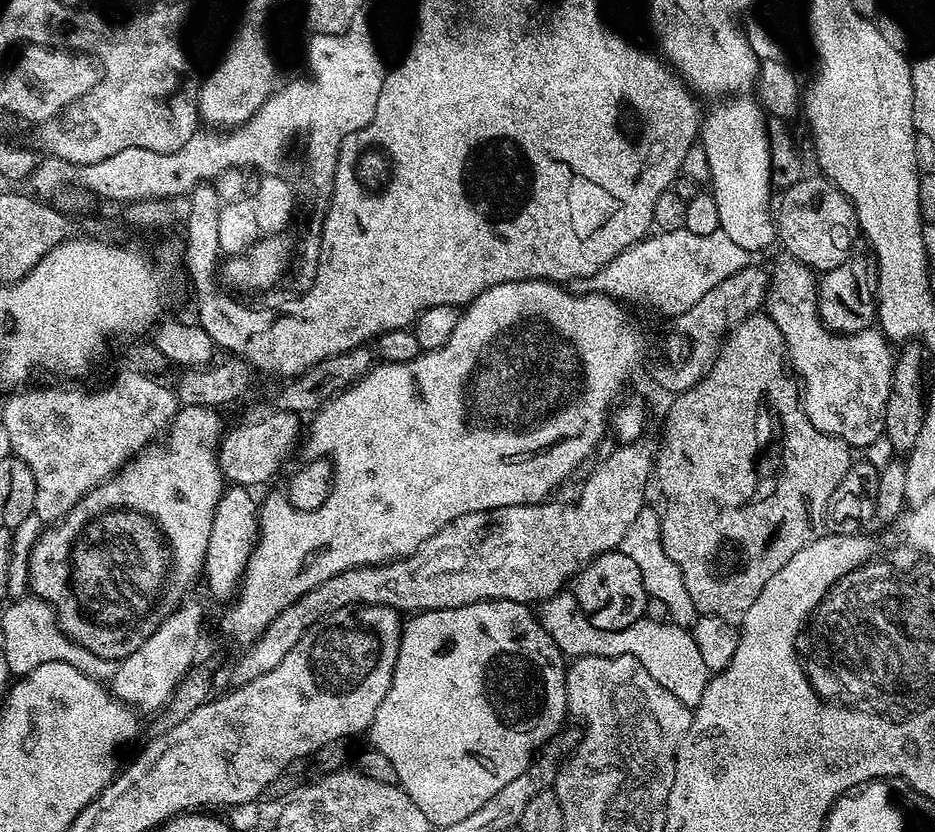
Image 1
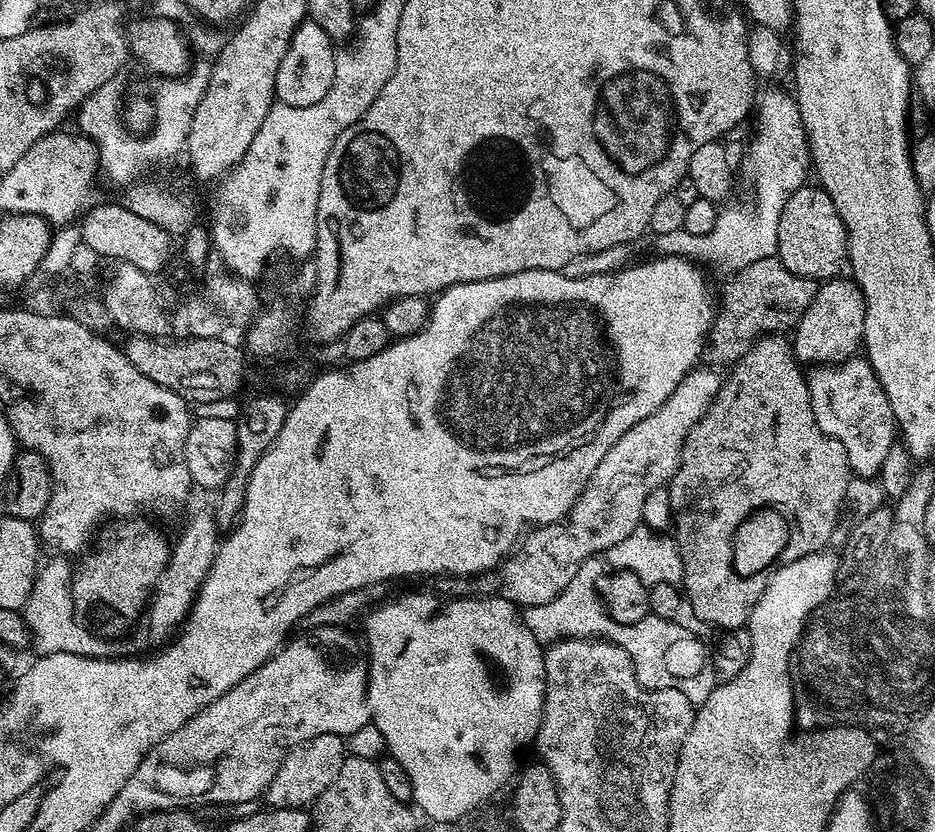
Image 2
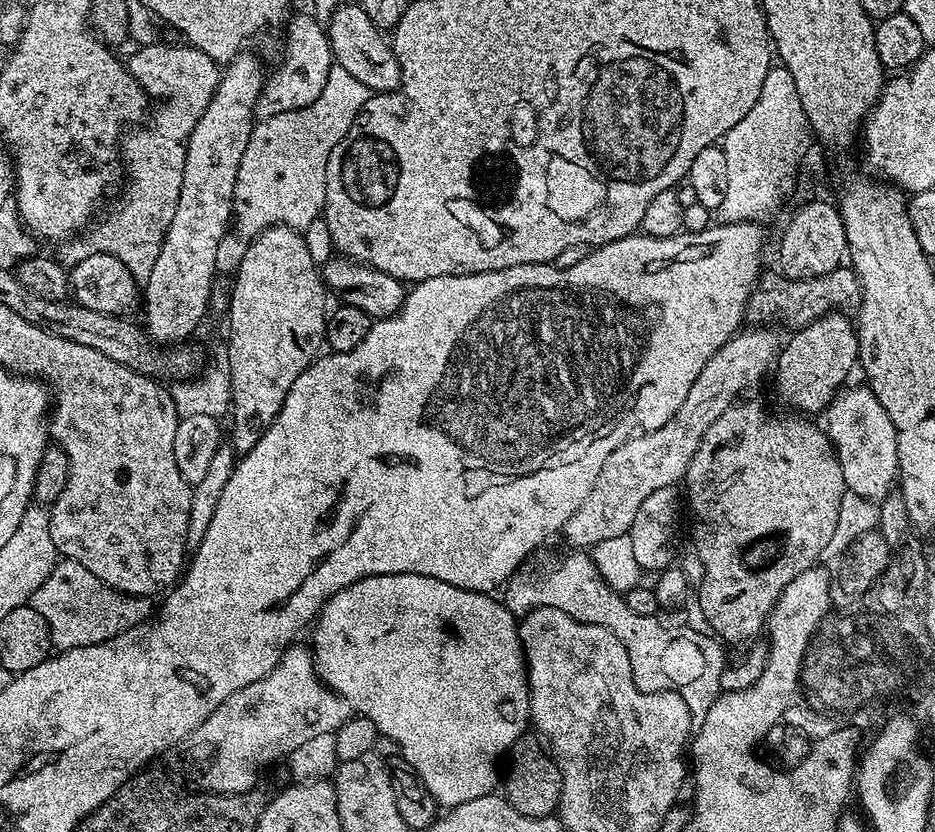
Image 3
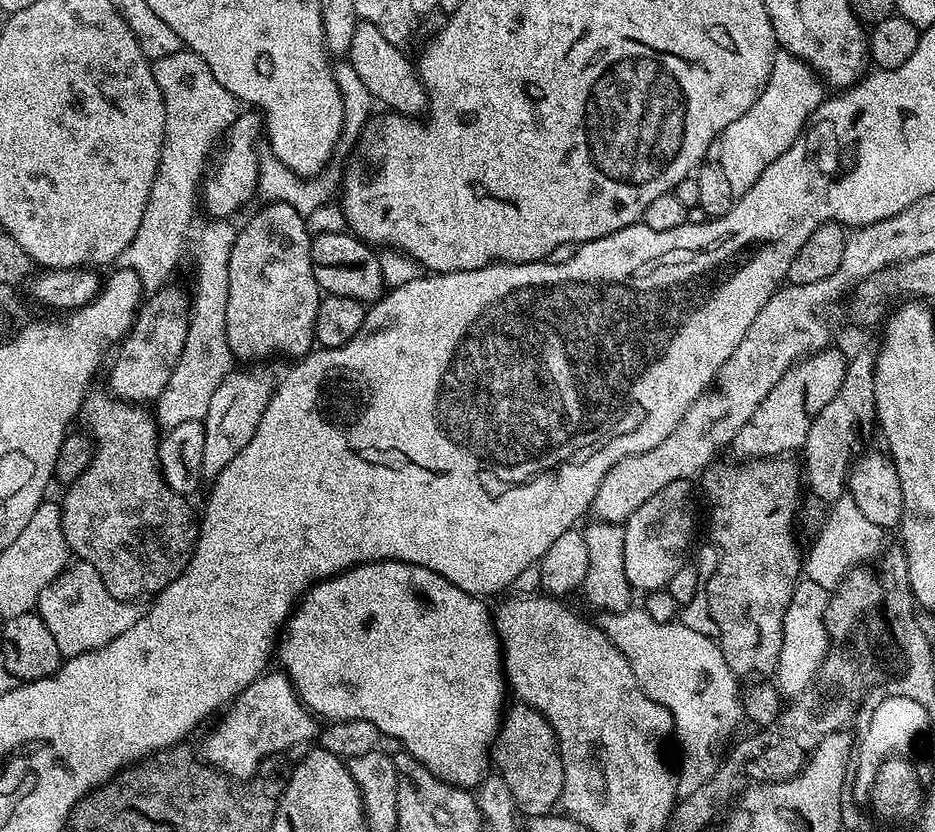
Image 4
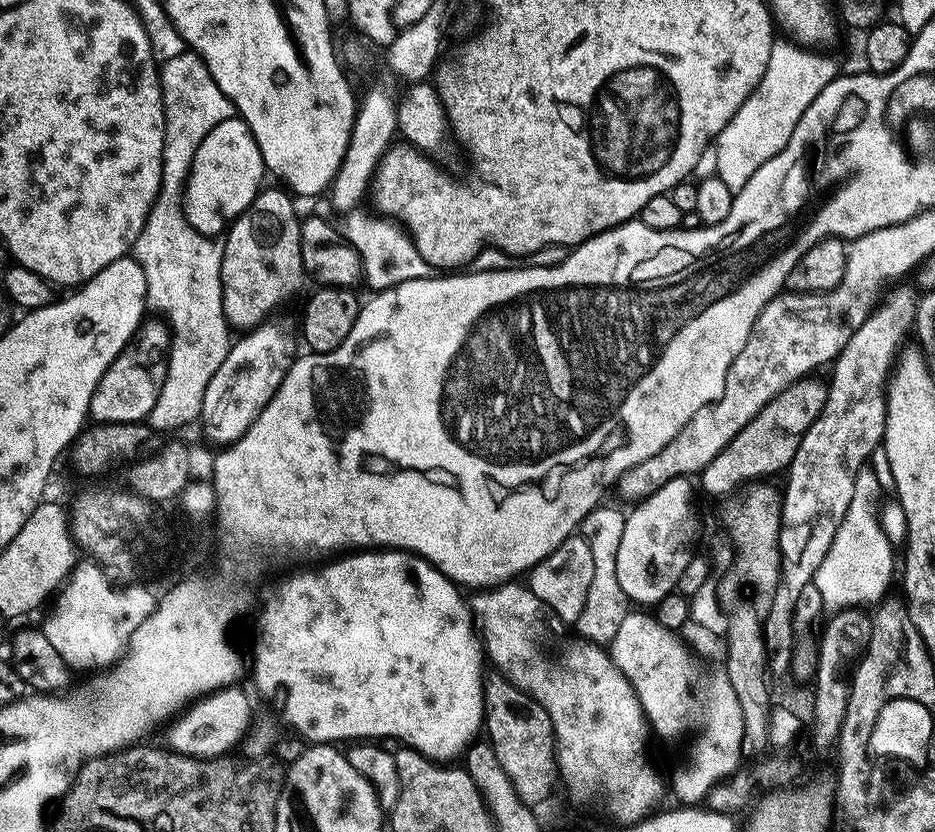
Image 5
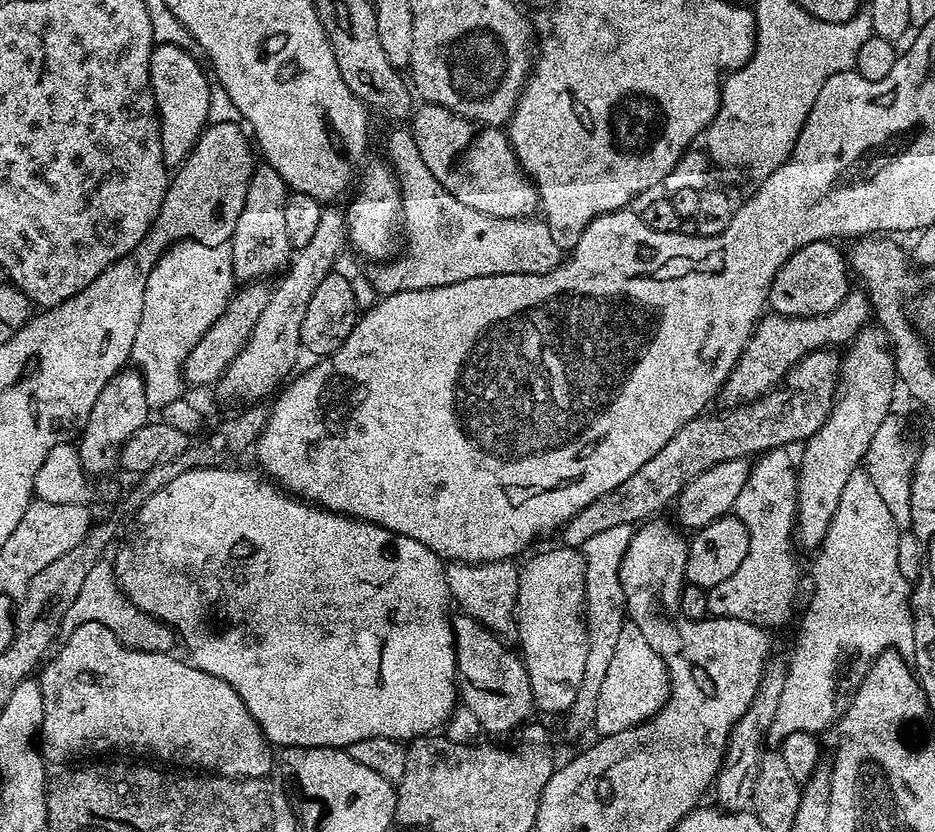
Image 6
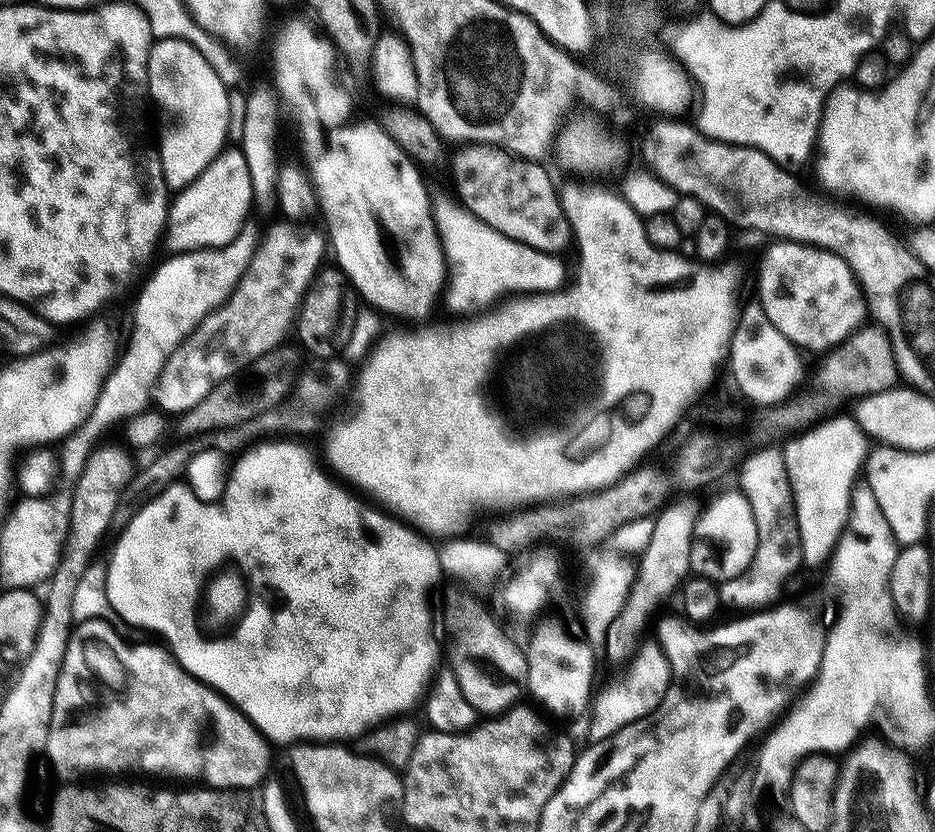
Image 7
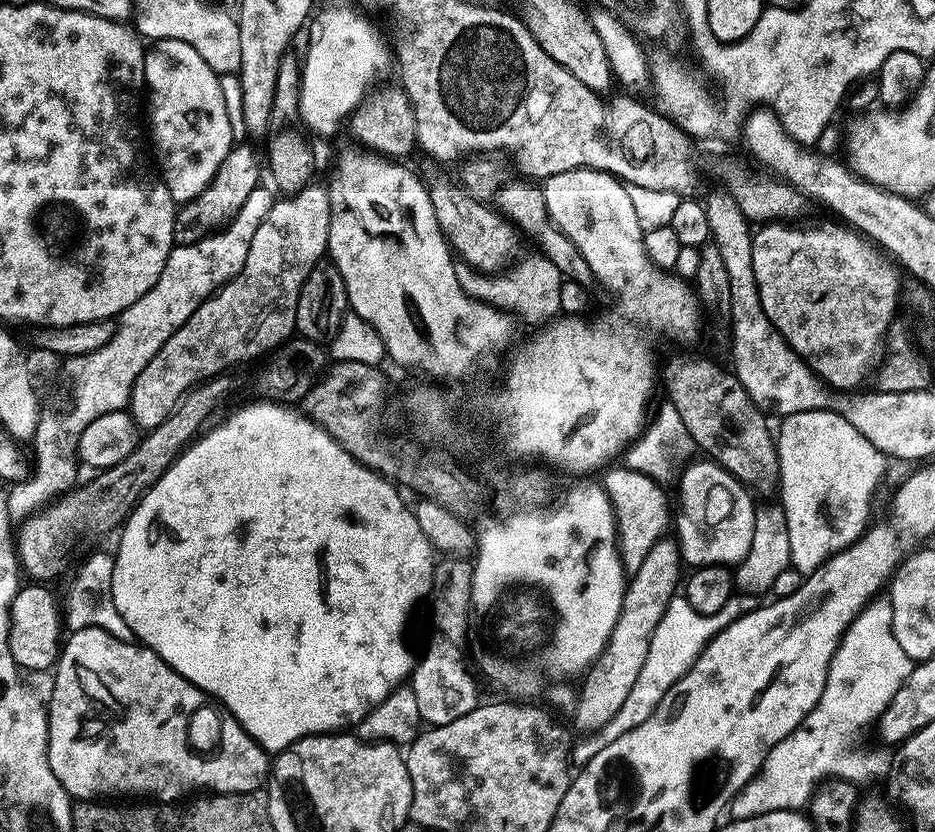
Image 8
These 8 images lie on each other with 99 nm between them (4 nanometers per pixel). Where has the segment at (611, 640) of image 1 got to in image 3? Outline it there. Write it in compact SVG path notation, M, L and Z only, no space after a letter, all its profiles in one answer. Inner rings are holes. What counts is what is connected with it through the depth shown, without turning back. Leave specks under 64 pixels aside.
M584 550L576 551L580 552L570 553L549 576L536 576L532 580L532 576L527 570L515 572L502 589L502 603L517 618L523 618L526 614L530 614L533 608L554 606L554 610L562 610L562 614L570 614L570 618L574 618L579 624L593 624L610 630L610 634L614 634L614 638L618 638L618 642L622 642L622 646L626 646L626 654L630 654L632 677L638 690L643 692L677 692L692 711L693 717L703 718L721 693L720 679L726 663L726 652L720 649L722 647L721 641L713 638L707 631L704 631L705 633L698 632L699 630L693 630L687 626L671 628L670 625L660 621L659 615L634 614L634 610L630 610L627 599L610 586L606 586L606 582L600 577L594 566L591 555Z

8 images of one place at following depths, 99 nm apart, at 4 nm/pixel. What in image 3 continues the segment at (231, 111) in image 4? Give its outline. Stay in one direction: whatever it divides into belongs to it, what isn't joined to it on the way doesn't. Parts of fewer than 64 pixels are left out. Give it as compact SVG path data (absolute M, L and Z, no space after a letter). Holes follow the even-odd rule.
M187 42L179 43L142 44L132 57L127 57L128 69L154 105L150 116L152 125L137 127L123 137L120 156L126 169L126 180L128 176L128 197L121 202L116 217L109 224L97 223L83 234L63 241L58 253L61 264L73 266L88 255L105 252L120 259L137 282L147 282L150 278L150 270L154 270L154 262L158 262L158 250L170 222L174 222L188 139L194 126L198 126L198 118L202 118L206 106L210 106L222 71L221 65L202 54L202 50Z

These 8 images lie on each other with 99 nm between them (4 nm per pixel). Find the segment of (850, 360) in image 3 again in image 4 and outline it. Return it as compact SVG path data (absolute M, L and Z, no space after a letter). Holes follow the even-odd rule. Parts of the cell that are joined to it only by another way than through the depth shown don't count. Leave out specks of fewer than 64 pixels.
M836 346L813 352L811 356L806 356L798 363L792 364L790 370L786 370L786 374L782 374L782 378L778 378L778 383L770 389L770 394L766 394L766 398L762 398L762 402L758 402L758 410L754 410L754 414L750 414L746 426L742 426L742 430L738 430L738 434L730 445L730 452L736 455L733 457L740 462L766 460L770 456L792 454L795 448L796 451L803 449L806 434L810 430L814 418L818 418L818 414L822 414L822 409L833 400L834 394L838 394L838 386L842 386L842 378L846 378L847 369L848 360L836 349Z

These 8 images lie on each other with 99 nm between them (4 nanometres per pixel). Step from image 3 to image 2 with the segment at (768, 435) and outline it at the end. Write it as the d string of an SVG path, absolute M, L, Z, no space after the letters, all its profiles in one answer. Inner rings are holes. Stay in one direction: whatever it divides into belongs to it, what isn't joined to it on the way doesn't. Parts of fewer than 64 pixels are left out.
M787 335L761 336L742 359L731 365L729 372L732 373L721 383L718 394L706 410L704 417L690 430L680 455L678 470L666 485L670 494L672 524L674 529L676 528L676 533L674 533L676 551L684 563L683 595L686 601L694 606L697 621L704 622L705 620L706 623L720 628L719 630L745 627L752 613L752 607L758 602L758 598L764 593L766 586L772 581L772 575L777 570L798 558L806 558L806 554L814 554L828 546L831 535L838 530L837 520L842 516L840 504L842 508L845 503L846 486L854 475L842 442L838 442L838 438L821 430L814 418L806 372L792 352L792 345Z

